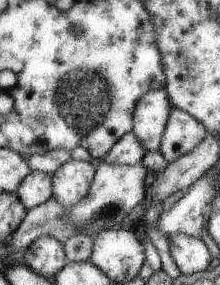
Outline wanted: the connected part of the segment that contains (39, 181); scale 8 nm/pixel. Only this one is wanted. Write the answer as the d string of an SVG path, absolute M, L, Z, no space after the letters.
M30 170L16 191L23 205L30 210L52 198L52 175Z

